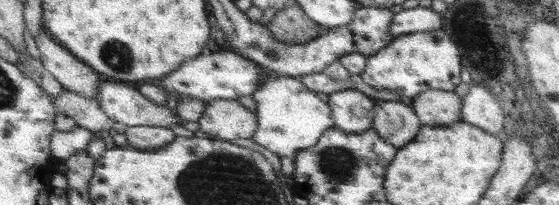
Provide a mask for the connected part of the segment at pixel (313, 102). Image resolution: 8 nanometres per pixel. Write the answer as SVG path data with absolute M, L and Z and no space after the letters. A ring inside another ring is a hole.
M259 65L259 69L263 75L263 83L259 91L251 95L259 107L255 111L259 119L259 129L253 141L269 149L277 157L291 157L291 159L295 159L303 151L309 151L311 147L317 147L323 135L337 125L331 105L321 101L317 97L317 91L311 91L301 79L281 75L263 65Z

